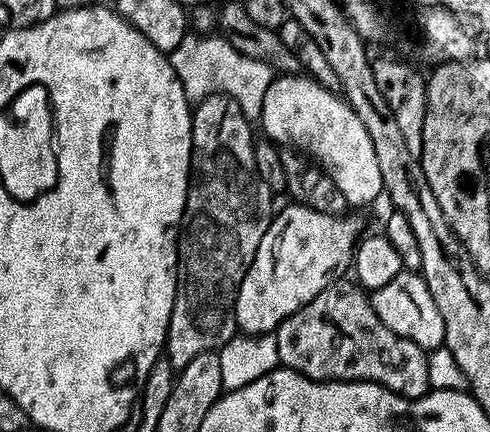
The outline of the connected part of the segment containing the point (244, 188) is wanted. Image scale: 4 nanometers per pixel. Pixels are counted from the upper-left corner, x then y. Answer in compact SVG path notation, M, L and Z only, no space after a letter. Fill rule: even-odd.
M224 92L199 101L192 109L192 175L188 182L188 197L184 219L176 238L176 297L170 314L168 338L164 352L174 370L185 368L198 354L218 350L237 335L236 295L242 286L246 270L258 254L262 234L270 226L274 215L274 194L254 166L253 125L242 114L238 102Z

